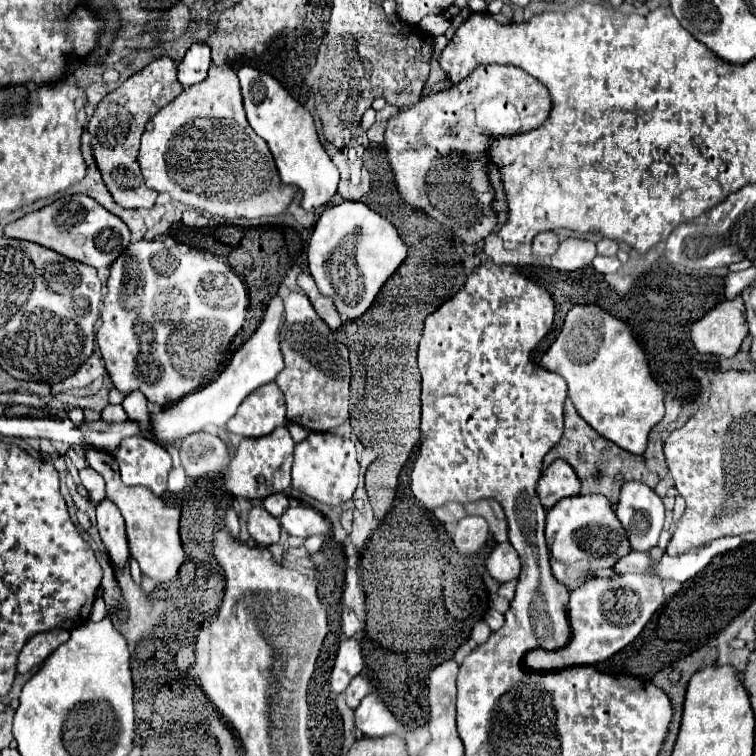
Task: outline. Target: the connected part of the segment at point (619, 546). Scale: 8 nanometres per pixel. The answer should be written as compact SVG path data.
M574 495L558 501L546 515L546 545L554 579L570 591L586 583L588 577L594 577L594 571L614 567L620 557L632 551L612 503L602 495Z

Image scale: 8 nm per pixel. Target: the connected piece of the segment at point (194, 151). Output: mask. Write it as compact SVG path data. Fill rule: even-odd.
M210 65L208 77L202 83L184 89L146 123L138 163L150 189L170 193L172 199L192 209L208 212L215 218L221 217L228 223L238 218L252 220L280 215L288 209L298 191L296 185L284 185L280 181L268 145L248 129L238 77L230 65Z

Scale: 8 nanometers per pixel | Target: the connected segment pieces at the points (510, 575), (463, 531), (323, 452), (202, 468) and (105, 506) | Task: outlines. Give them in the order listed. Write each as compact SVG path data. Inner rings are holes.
M510 541L498 543L494 547L492 555L486 561L486 569L498 583L506 583L520 575L520 559Z
M464 517L454 533L454 547L460 555L476 555L488 539L488 523L484 517Z
M310 431L304 441L294 447L292 463L292 489L310 495L328 505L340 505L348 501L358 485L360 465L356 461L356 447L350 439L344 439L334 433Z
M196 433L180 443L180 461L192 479L222 473L230 463L230 449L218 435Z
M102 499L100 505L96 505L96 517L98 517L98 531L110 555L110 561L122 567L128 559L128 541L120 511L110 499Z

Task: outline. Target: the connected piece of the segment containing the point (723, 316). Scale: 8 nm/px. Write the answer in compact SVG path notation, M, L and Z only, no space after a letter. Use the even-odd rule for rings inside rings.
M740 295L714 305L690 327L692 343L700 353L714 353L724 357L736 355L746 335L746 309Z

